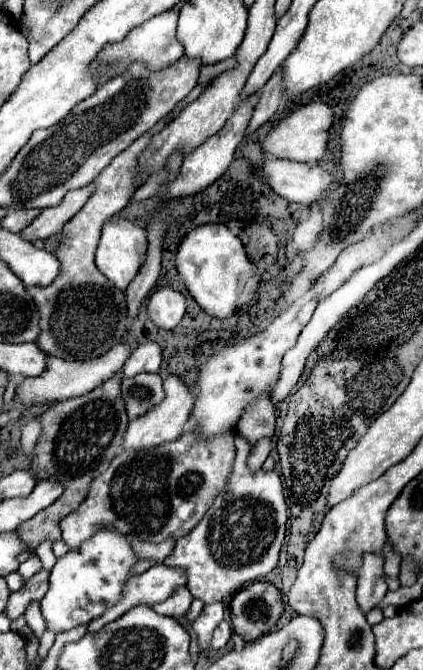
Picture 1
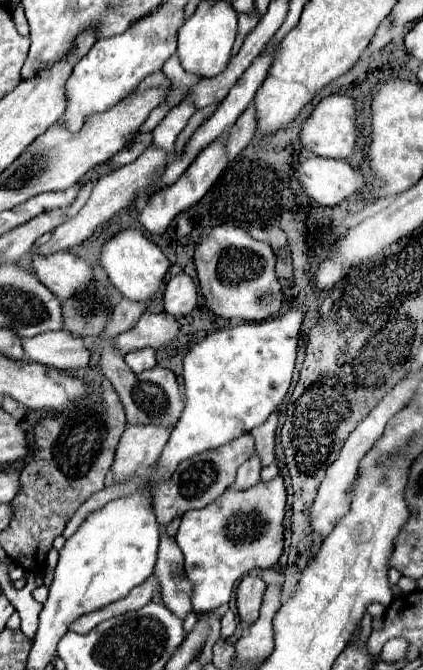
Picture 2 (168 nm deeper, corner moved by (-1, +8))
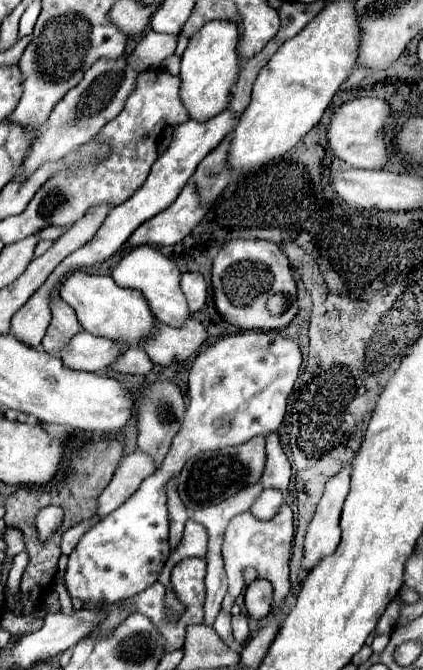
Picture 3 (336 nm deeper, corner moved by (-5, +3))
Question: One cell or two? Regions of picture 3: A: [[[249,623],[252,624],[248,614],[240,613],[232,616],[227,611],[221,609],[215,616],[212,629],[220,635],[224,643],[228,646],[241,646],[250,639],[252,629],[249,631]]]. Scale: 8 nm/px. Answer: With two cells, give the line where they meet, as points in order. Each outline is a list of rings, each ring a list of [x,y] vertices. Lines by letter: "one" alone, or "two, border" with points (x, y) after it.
A: two, border (232, 616), (231, 632), (237, 645)

